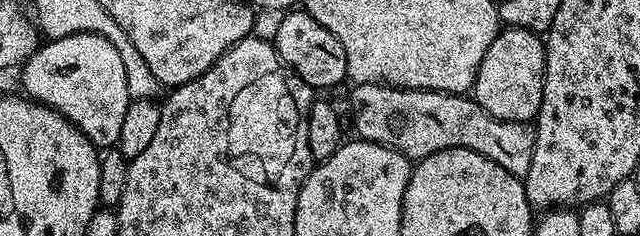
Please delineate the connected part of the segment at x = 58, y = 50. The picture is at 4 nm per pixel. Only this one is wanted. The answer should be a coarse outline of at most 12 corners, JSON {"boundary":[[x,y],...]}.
{"boundary":[[113,42],[40,43],[22,91],[96,148],[118,145],[132,98]]}

